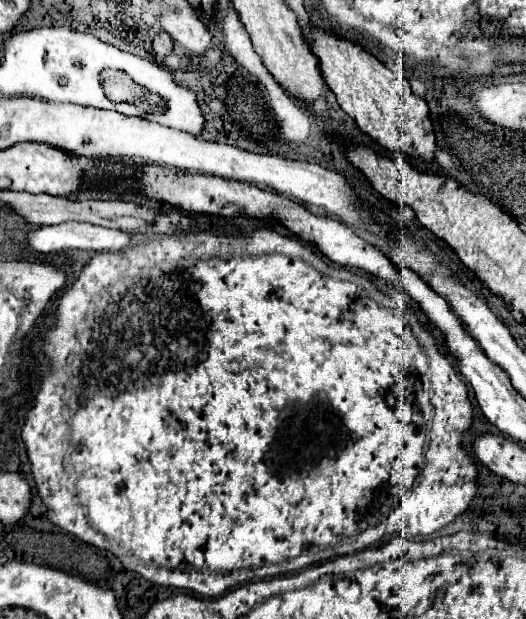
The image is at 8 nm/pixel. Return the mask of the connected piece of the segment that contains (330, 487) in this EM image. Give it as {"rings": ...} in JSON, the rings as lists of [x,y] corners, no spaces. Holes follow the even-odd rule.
{"rings":[[[198,228],[178,236],[146,240],[144,244],[128,246],[120,252],[96,254],[84,266],[78,280],[60,298],[56,323],[44,344],[46,356],[54,362],[54,372],[44,376],[34,408],[28,412],[22,428],[22,440],[28,448],[38,494],[48,506],[48,518],[80,540],[110,552],[124,564],[123,567],[126,566],[125,570],[140,572],[146,580],[162,586],[190,586],[184,590],[208,598],[218,598],[226,590],[257,578],[295,572],[336,556],[352,554],[374,544],[386,534],[414,538],[440,530],[462,514],[476,494],[476,462],[460,444],[462,432],[466,432],[472,422],[472,406],[466,394],[466,384],[460,380],[460,374],[448,354],[436,346],[430,330],[426,330],[426,343],[420,343],[420,326],[422,324],[414,316],[406,298],[390,300],[380,290],[372,288],[370,280],[316,256],[312,246],[306,242],[292,236],[280,236],[266,228],[254,230],[250,236],[232,236],[228,232],[206,232]],[[428,366],[432,366],[432,390]],[[66,476],[74,476],[75,480],[66,482]],[[96,532],[108,538],[100,538]]]}

